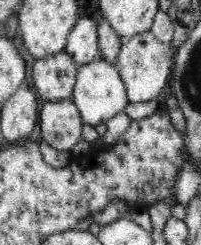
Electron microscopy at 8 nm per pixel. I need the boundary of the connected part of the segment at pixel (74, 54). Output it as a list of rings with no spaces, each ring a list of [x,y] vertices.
[[[79,17],[74,24],[72,32],[68,34],[65,53],[72,61],[79,65],[85,65],[99,58],[98,26],[90,18]]]

